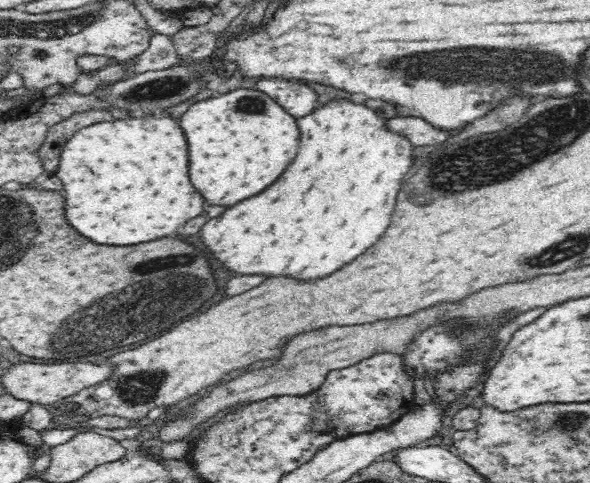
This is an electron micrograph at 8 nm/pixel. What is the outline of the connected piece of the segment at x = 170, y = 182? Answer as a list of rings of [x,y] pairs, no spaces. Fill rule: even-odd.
[[[171,115],[115,119],[79,129],[60,152],[57,177],[63,181],[65,215],[85,237],[101,245],[135,245],[171,235],[189,219],[203,213],[203,199],[189,181],[187,141]]]

